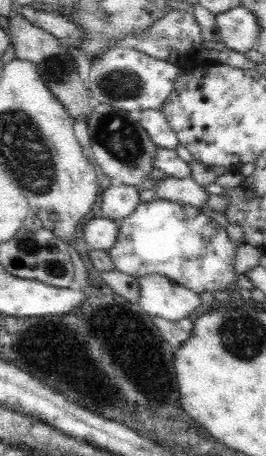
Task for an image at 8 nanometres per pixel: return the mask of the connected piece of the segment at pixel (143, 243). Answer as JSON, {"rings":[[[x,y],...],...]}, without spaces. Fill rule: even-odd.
{"rings":[[[155,197],[155,201],[139,203],[129,217],[117,223],[117,241],[107,251],[115,271],[137,279],[145,275],[165,275],[197,295],[203,291],[225,291],[225,287],[239,289],[235,283],[235,261],[237,249],[247,241],[231,243],[227,227],[221,227],[201,209]]]}

